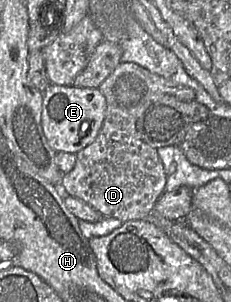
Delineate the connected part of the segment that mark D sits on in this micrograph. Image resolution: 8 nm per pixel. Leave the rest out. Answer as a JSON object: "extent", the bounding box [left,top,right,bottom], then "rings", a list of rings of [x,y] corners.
{"extent":[58,62,195,222],"rings":[[[121,62],[98,87],[106,99],[106,112],[103,125],[96,139],[87,147],[76,153],[74,168],[65,173],[58,186],[64,195],[79,198],[99,211],[104,217],[113,217],[123,222],[143,220],[152,214],[155,204],[165,192],[167,175],[157,148],[141,139],[137,122],[155,94],[167,94],[184,102],[195,99],[193,89],[151,73],[147,69],[130,62]]]}

